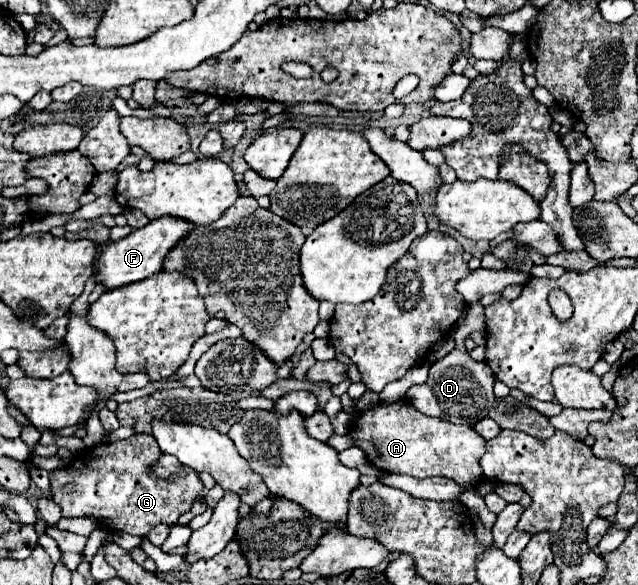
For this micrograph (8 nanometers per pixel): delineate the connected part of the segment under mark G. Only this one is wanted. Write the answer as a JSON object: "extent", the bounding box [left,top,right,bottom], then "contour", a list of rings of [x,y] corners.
{"extent":[50,434,204,536],"contour":[[[134,434],[128,440],[88,448],[80,452],[70,466],[50,472],[52,500],[62,508],[64,518],[92,516],[98,520],[112,520],[114,530],[134,536],[146,536],[158,524],[172,526],[190,510],[204,484],[200,476],[186,466],[186,476],[172,480],[154,478],[150,466],[160,454],[152,434]]]}

